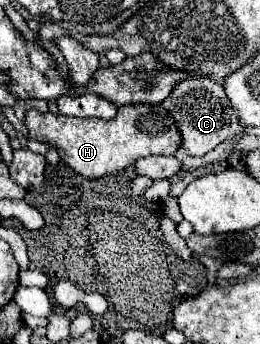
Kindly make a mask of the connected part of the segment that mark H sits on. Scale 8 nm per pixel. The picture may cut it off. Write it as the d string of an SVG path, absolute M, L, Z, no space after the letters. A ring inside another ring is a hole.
M120 106L116 118L74 118L52 112L28 110L24 116L28 136L32 140L40 140L50 148L56 148L60 158L70 166L76 174L86 178L108 176L128 168L138 158L154 156L154 154L174 154L180 146L180 134L170 120L170 114L162 110L162 106Z

